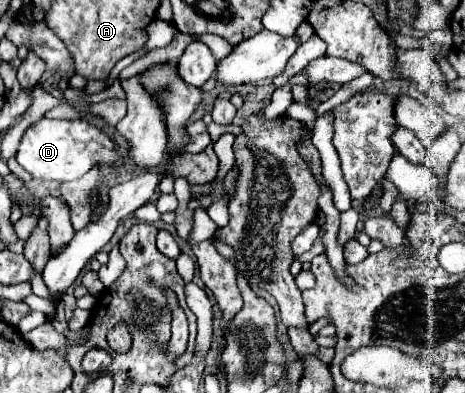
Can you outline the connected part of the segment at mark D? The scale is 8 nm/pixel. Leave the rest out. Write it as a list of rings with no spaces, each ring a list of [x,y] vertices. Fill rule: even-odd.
[[[40,119],[34,123],[22,137],[18,153],[18,163],[36,179],[44,181],[74,181],[86,175],[96,165],[122,165],[124,159],[116,153],[114,141],[106,131],[88,123],[84,119],[58,121],[58,119]]]

